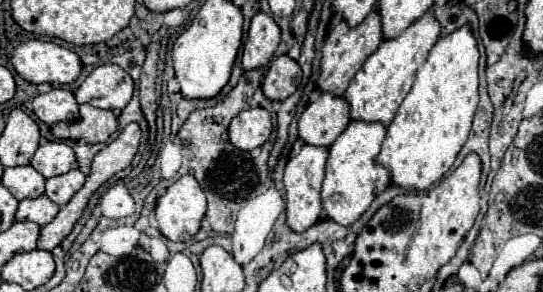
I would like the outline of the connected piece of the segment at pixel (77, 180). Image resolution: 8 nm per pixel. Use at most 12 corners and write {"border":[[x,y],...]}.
{"border":[[79,169],[47,179],[45,195],[63,207],[83,187]]}

